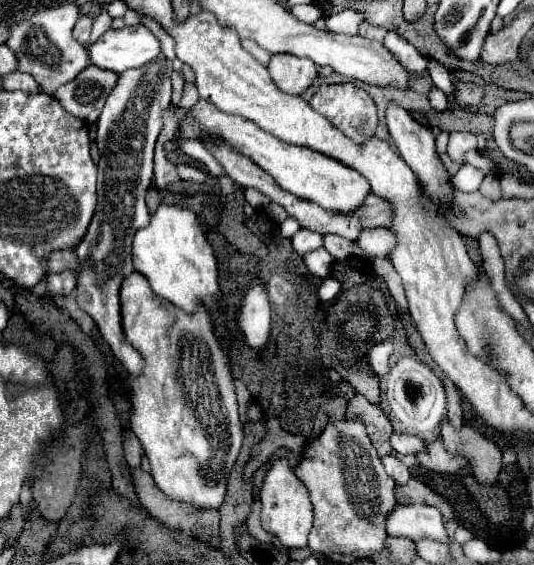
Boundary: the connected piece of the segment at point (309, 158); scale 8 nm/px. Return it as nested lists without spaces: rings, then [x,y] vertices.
[[[200,98],[189,109],[189,113],[187,113],[185,121],[181,123],[177,135],[179,135],[179,139],[195,139],[195,141],[203,141],[203,137],[205,139],[221,137],[237,153],[249,157],[255,165],[259,165],[265,173],[269,173],[277,181],[279,187],[293,193],[295,197],[313,201],[313,203],[321,205],[327,211],[351,213],[369,195],[367,179],[363,175],[355,173],[353,169],[347,169],[339,161],[331,159],[331,157],[325,157],[323,153],[311,151],[307,147],[297,147],[297,145],[285,143],[279,137],[275,137],[273,133],[263,131],[261,127],[257,127],[253,121],[249,121],[245,117],[225,113],[225,111],[217,109],[213,103],[209,103],[205,99]]]

